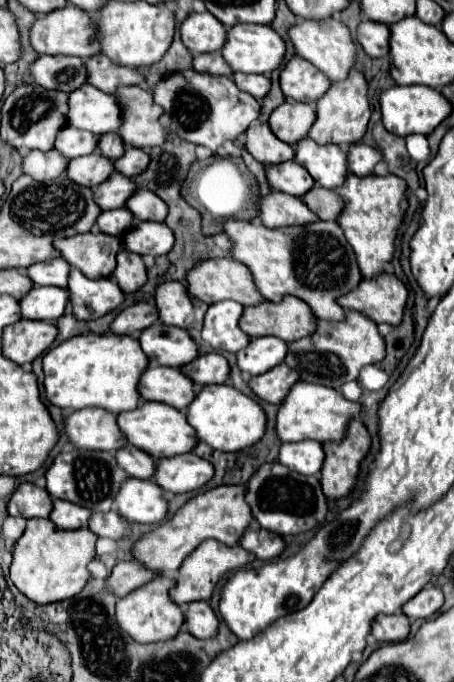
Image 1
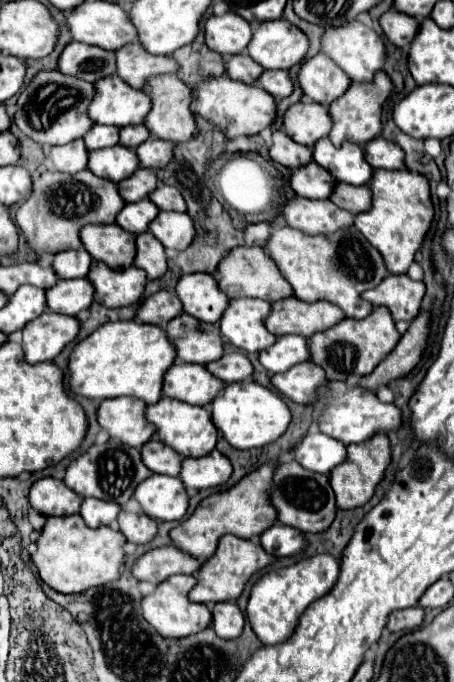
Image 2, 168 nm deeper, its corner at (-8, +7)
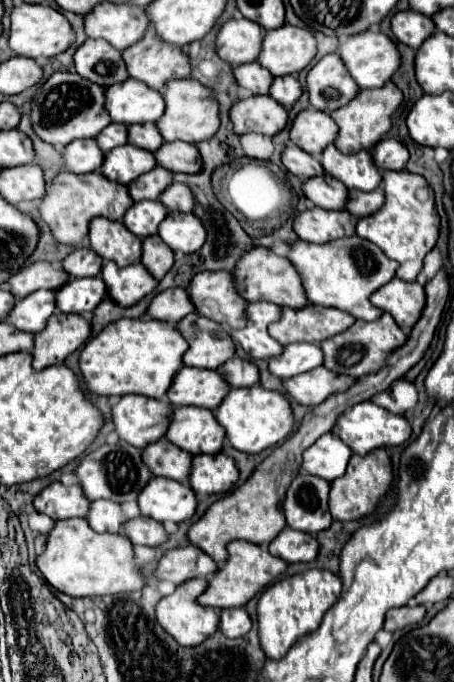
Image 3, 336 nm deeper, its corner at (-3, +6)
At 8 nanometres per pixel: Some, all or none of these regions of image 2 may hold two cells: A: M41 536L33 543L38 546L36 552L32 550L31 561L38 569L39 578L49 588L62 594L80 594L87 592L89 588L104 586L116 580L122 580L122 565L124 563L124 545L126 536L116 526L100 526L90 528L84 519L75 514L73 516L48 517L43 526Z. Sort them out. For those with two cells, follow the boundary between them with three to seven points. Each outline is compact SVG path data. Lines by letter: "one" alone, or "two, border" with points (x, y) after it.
A: one

